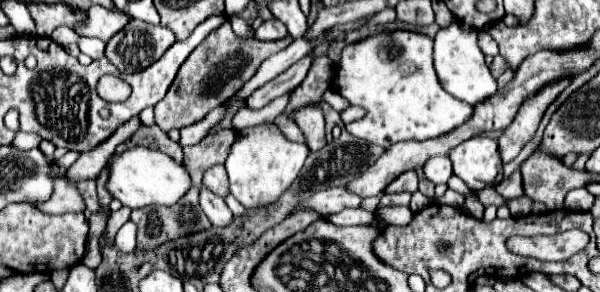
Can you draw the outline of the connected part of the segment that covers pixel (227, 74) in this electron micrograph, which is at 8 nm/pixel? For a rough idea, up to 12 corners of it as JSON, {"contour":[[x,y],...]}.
{"contour":[[226,20],[154,106],[164,132],[200,122],[292,38],[238,38]]}

